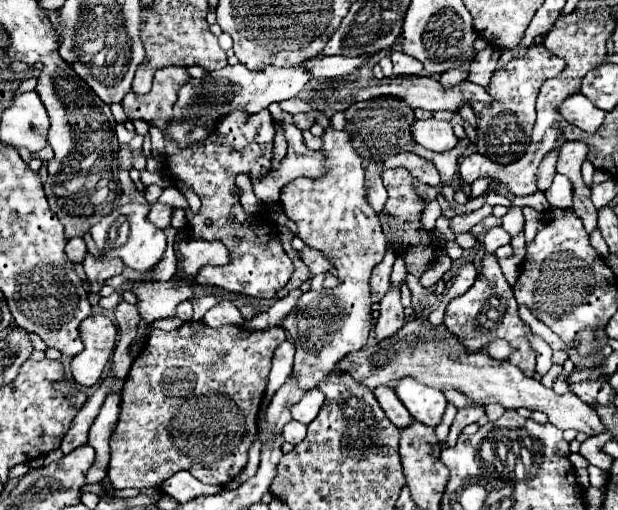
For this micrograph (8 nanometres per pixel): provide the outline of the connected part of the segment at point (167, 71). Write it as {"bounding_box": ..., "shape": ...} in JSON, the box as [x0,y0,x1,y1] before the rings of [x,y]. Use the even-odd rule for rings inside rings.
{"bounding_box":[122,66,188,132],"shape":[[[180,66],[160,68],[154,76],[152,90],[148,94],[126,94],[122,100],[122,108],[128,118],[140,118],[150,126],[156,126],[164,132],[168,124],[168,116],[172,114],[172,106],[176,102],[180,86],[188,82],[188,74]]]}

